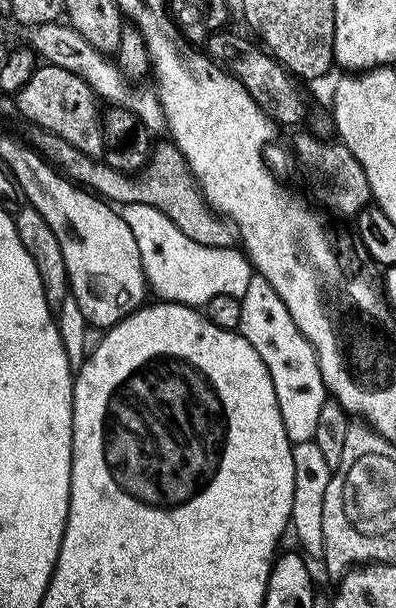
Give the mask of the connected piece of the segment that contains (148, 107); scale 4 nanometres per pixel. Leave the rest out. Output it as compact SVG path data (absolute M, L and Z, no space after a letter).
M62 21L53 24L41 24L32 26L26 31L26 45L31 48L37 48L37 54L46 65L65 68L65 72L73 72L73 76L81 76L85 84L91 86L97 98L109 103L112 107L123 107L131 110L139 118L141 124L145 126L152 135L161 135L167 129L167 117L163 111L163 105L159 99L158 89L145 86L147 84L132 84L127 75L123 73L118 61L114 57L105 55L81 32L77 32L70 24L64 24Z

